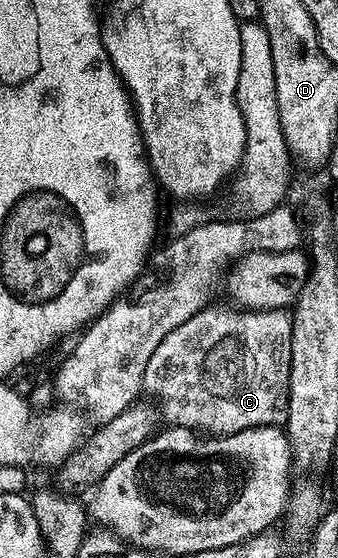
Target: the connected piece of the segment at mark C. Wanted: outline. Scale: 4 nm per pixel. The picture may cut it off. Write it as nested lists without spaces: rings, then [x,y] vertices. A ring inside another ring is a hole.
[[[207,306],[199,314],[195,314],[191,318],[187,318],[187,322],[183,322],[183,326],[175,326],[175,330],[171,330],[171,334],[167,334],[167,338],[160,342],[155,352],[151,355],[150,362],[147,363],[144,391],[146,393],[154,392],[157,396],[162,396],[160,412],[164,419],[170,425],[178,428],[192,428],[201,434],[212,434],[214,436],[230,436],[244,428],[262,428],[268,424],[281,426],[286,423],[286,408],[288,406],[289,386],[290,386],[290,338],[288,336],[289,322],[288,319],[281,318],[280,313],[270,312],[251,312],[248,310],[238,310],[230,308],[213,308]]]

